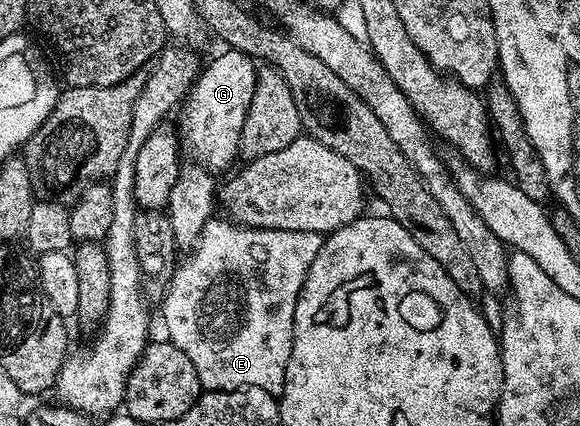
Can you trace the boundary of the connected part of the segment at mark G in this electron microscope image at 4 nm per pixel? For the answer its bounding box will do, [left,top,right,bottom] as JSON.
[178,48,258,171]

